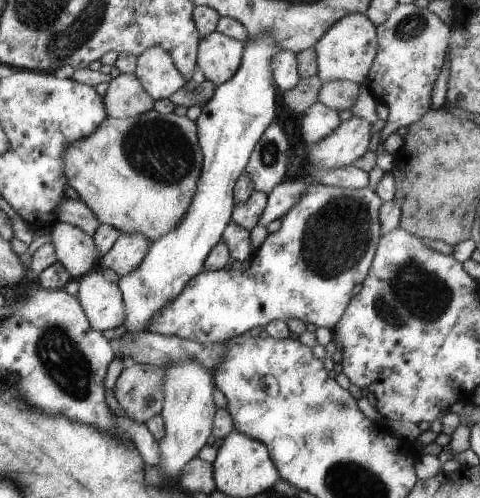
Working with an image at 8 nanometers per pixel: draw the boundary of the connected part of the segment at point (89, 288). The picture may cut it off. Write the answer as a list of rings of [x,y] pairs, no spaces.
[[[97,267],[77,280],[79,294],[76,296],[87,312],[89,323],[101,333],[126,321],[123,292],[117,284],[109,282],[102,271],[101,267]]]

